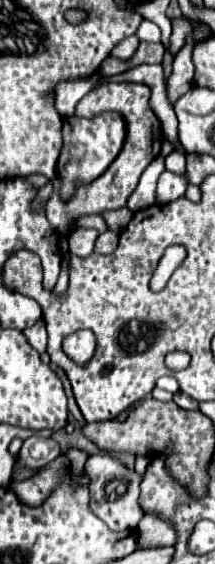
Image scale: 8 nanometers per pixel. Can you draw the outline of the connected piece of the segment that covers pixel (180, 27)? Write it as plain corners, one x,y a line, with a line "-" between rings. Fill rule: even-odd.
183,16
171,18
171,24
173,24
173,32
171,32
171,42
169,42
169,54
177,56
177,52
185,46
187,36
193,32
193,28
191,28
191,22

